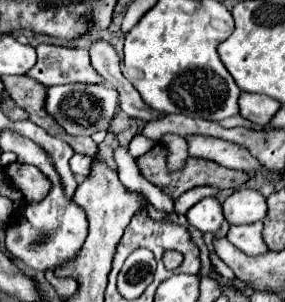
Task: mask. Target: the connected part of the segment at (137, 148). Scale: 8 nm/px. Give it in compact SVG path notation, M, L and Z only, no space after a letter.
M136 135L132 141L130 141L130 155L134 157L134 159L138 159L138 157L142 157L144 153L148 153L148 149L152 149L154 147L154 141L152 139L148 139L148 137L144 137L144 135Z

